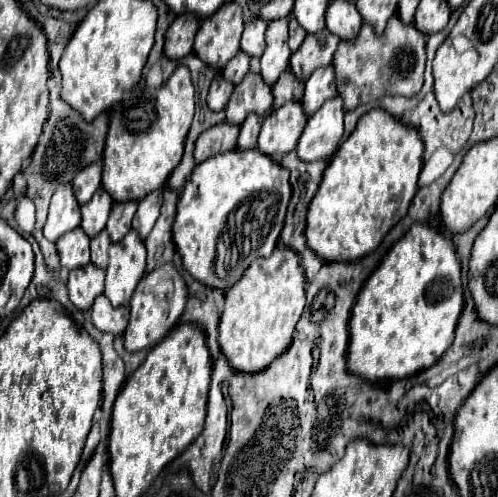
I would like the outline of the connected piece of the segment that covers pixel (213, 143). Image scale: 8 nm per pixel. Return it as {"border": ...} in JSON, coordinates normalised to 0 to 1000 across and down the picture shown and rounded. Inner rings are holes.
{"border":[[[438,247],[414,264],[406,264],[394,280],[390,292],[390,324],[406,328],[418,316],[430,316],[446,304],[466,304],[474,300],[474,280],[478,280],[478,252],[462,247]]]}

